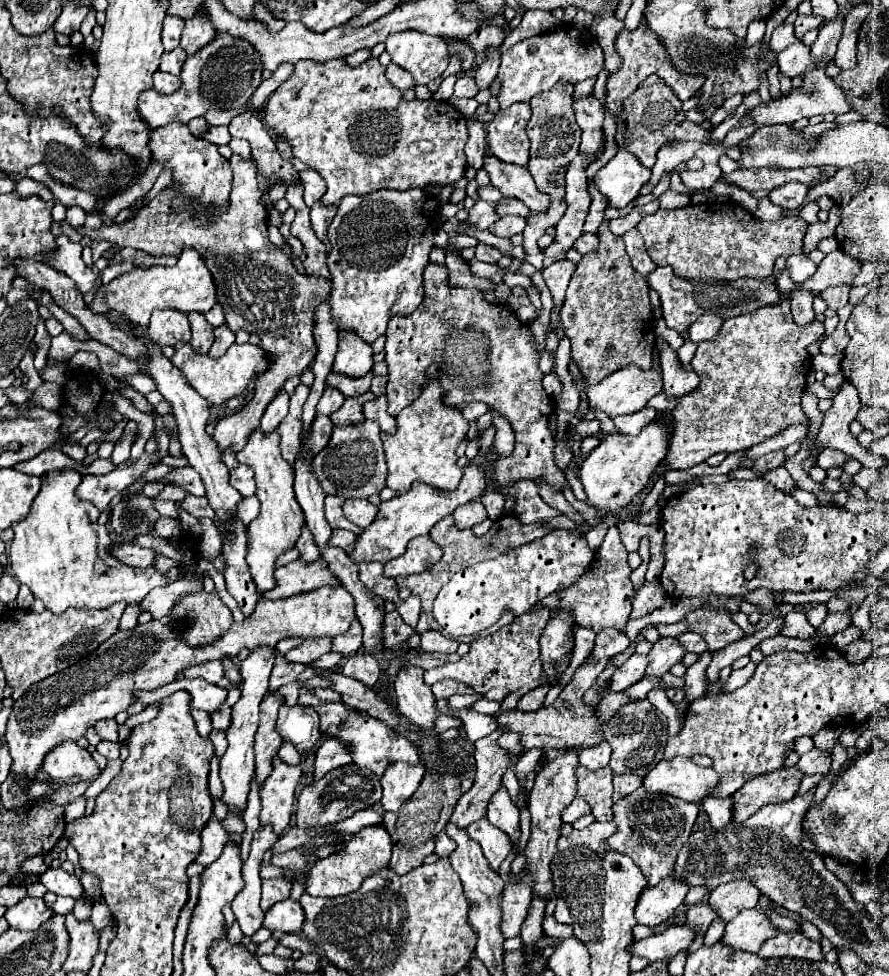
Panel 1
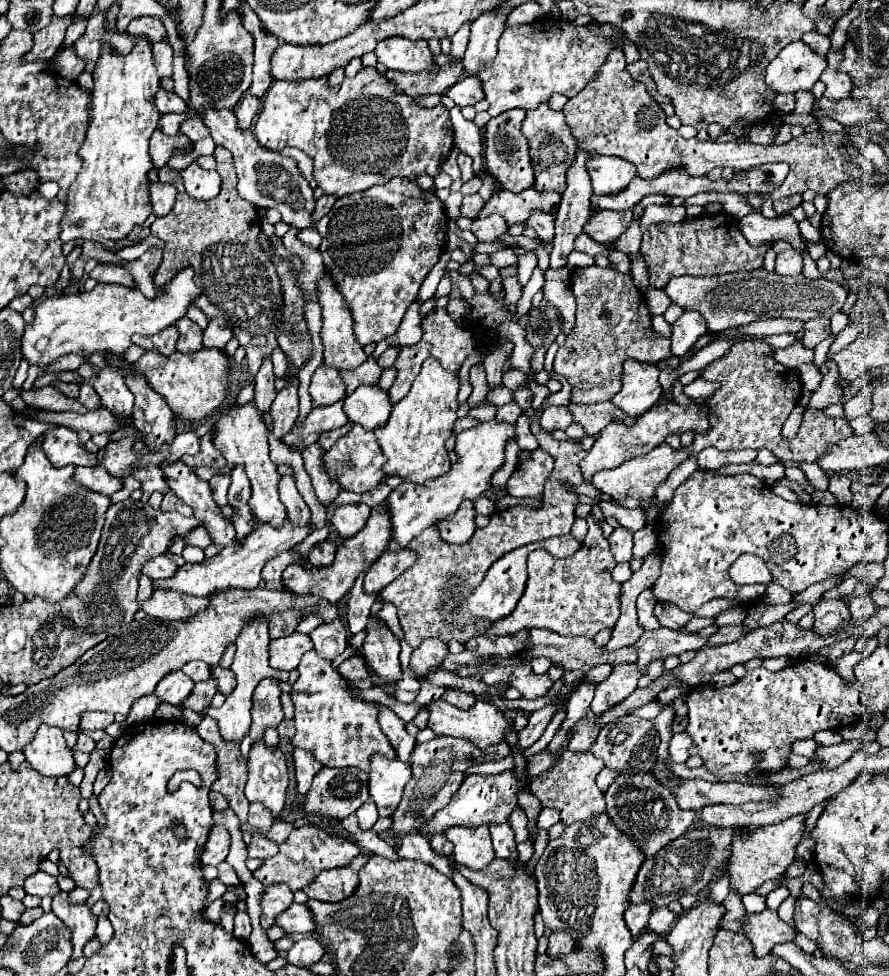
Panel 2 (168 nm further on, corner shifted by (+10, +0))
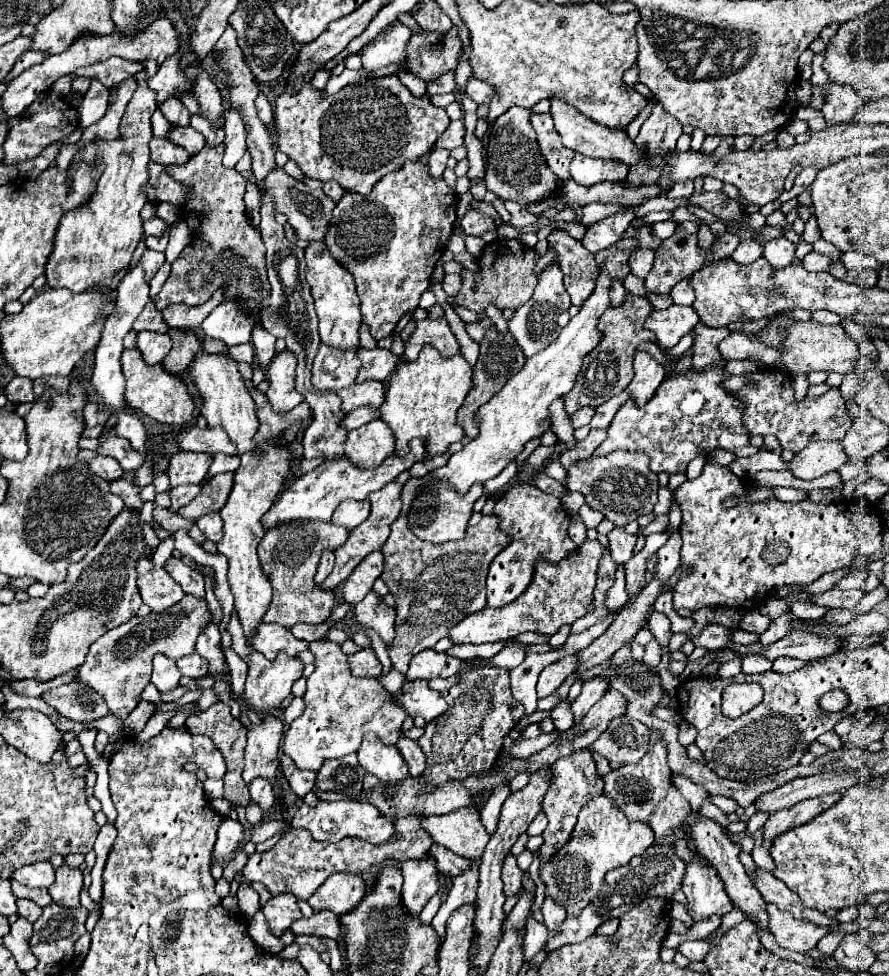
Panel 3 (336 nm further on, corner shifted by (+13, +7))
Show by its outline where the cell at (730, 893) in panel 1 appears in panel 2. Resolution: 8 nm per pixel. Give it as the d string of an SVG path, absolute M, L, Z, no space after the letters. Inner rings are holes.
M794 815L774 825L750 829L746 831L746 835L736 833L736 837L732 839L732 857L728 859L730 877L732 877L730 887L734 887L740 895L746 895L764 881L784 875L790 863L794 861L796 845L800 843L804 831L806 831L806 815Z

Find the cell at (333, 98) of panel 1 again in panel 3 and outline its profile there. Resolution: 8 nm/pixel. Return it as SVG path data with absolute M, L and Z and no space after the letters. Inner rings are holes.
M397 74L349 84L333 96L323 96L323 90L315 90L311 82L303 82L301 88L295 88L293 82L285 82L273 112L277 148L295 160L307 178L337 182L343 190L359 194L369 194L375 182L379 182L385 174L399 170L407 160L415 162L425 156L447 130L449 122L445 108L433 106L429 96L417 98L411 94Z

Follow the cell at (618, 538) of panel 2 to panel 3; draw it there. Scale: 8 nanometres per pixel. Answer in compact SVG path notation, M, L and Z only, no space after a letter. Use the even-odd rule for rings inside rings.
M615 528L609 532L609 552L611 552L611 558L617 562L617 564L623 564L631 558L633 554L633 548L635 548L635 542L637 542L637 536L635 534L627 534L623 528Z

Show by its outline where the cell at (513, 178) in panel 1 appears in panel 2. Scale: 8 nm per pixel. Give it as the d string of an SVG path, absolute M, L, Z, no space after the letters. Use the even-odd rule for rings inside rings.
M532 213L532 217L528 219L528 225L534 227L540 235L542 243L552 243L554 239L554 217L546 215L546 213Z

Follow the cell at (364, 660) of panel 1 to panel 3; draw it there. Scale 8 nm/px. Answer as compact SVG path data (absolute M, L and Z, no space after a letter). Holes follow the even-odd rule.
M361 648L355 654L349 654L349 666L353 676L377 678L381 674L381 662L377 660L373 648Z

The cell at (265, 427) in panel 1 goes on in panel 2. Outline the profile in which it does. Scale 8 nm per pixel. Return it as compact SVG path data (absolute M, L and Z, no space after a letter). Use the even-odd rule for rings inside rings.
M266 357L266 361L262 361L262 367L256 375L256 397L254 397L256 407L262 411L268 411L276 397L274 381L276 381L276 377L272 371L272 361L270 361L270 357Z

